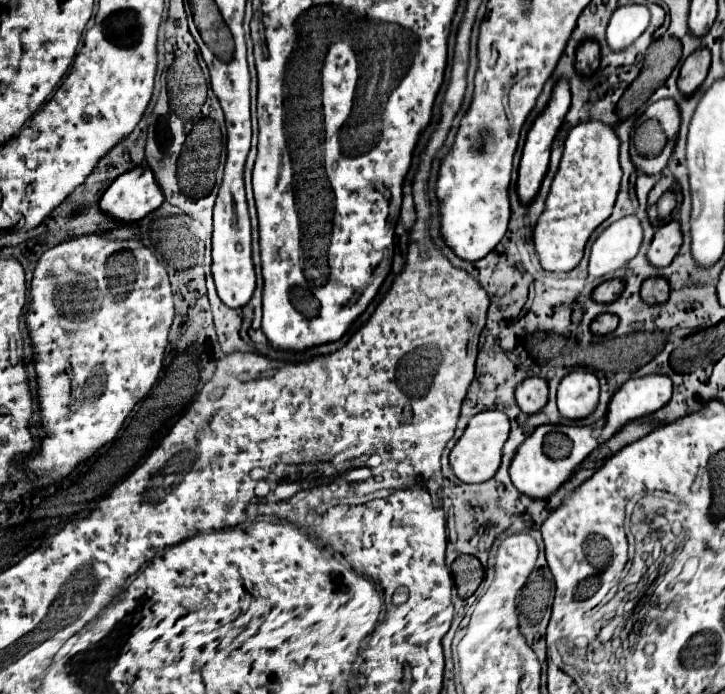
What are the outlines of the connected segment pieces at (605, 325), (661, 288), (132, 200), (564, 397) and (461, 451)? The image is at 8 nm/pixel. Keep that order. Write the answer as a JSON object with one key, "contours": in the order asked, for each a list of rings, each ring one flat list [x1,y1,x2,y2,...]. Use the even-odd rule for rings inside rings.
{"contours":[[[600,314,594,322,592,322,592,332,594,334,610,334,614,332,618,326,618,316,616,314]],[[648,278,642,284,640,296,648,300,648,304,662,304,668,300,668,280,666,278]],[[148,166,118,176,100,200,100,210,120,222,136,222,156,210,164,196]],[[570,372,558,386,558,410,562,416,586,418,598,404,600,382,594,372]],[[484,410,470,418,462,438,456,442,456,446,450,452,450,466,454,474,466,482,466,484,480,484,490,480,496,470,500,468,500,458,502,458,502,446,508,438,510,432,510,422,504,412,498,410]]]}

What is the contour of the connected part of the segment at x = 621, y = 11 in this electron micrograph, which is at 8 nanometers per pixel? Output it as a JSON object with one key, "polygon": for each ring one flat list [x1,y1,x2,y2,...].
{"polygon":[[628,4,620,6,608,24,606,30,606,42,616,52,630,46,646,28,650,22,650,10,644,4]]}

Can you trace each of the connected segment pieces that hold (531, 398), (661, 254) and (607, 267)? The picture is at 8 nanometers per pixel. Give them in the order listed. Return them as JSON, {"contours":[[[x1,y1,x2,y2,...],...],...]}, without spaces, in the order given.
{"contours":[[[526,378,516,388,516,402,522,412,534,414,546,406,548,400,548,382,544,378]],[[670,220,668,224,662,224,656,230,654,240,650,244,650,250,648,250,650,264,654,264,656,268,668,266,674,260,674,256,678,254,680,246,682,246,680,222,678,220]],[[624,216,612,222,594,240,590,252,590,280,606,276,622,266,626,266,642,244,642,224,636,216]]]}

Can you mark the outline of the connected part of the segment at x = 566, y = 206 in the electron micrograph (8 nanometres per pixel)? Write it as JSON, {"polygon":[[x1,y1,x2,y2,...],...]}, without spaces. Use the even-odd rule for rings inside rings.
{"polygon":[[592,120,582,122,570,130,544,212,532,232,534,248,544,270,568,272,576,268,582,260,584,246,590,234,612,214,622,180,618,156,620,138,612,124]]}

